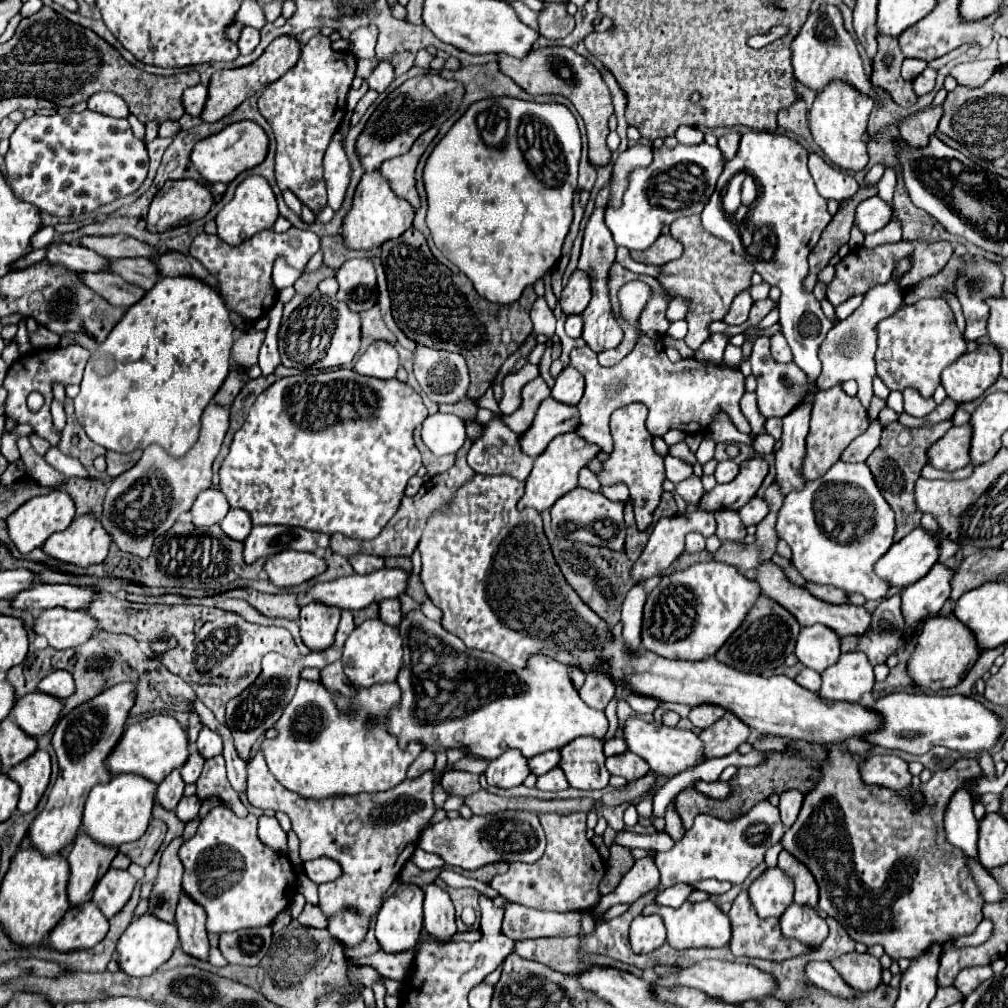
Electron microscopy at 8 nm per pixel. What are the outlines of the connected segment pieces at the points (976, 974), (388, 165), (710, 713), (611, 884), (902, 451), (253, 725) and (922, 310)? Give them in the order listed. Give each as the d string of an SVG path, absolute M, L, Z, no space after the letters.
M979 966L979 968L967 968L959 976L955 976L953 986L963 994L969 996L981 982L985 982L989 976L993 976L991 966Z
M431 128L429 132L421 134L407 154L385 160L379 168L379 172L389 180L393 192L397 196L405 198L413 208L419 208L419 204L421 204L417 188L415 188L415 170L417 170L419 158L427 150L427 146L433 142L437 132L439 132L439 128Z
M703 704L703 706L699 706L699 708L693 708L691 712L689 712L689 720L691 720L691 724L693 726L697 726L697 728L709 728L717 718L721 718L725 714L725 710L723 708L717 708L717 706L711 706L711 704Z
M611 848L611 856L609 856L609 862L605 868L605 876L603 876L601 886L599 886L601 896L613 892L617 888L617 884L621 882L621 878L631 870L633 864L635 864L635 860L633 860L629 848L621 848L621 850Z
M951 420L941 422L937 426L923 426L919 430L911 430L913 434L913 442L909 446L899 446L897 444L897 434L903 432L905 428L899 422L889 424L887 428L883 428L883 436L881 436L881 444L879 448L867 458L867 466L875 476L875 482L881 490L881 494L885 496L885 500L889 502L889 506L895 512L895 522L897 522L897 532L895 532L895 540L901 540L905 534L909 534L913 528L919 526L921 520L921 512L915 506L913 500L913 488L915 488L915 480L921 476L921 468L927 464L927 450L933 446L933 442L937 442L941 436L945 436L945 432L951 428Z
M327 648L325 652L309 652L307 656L301 656L299 660L289 660L277 652L269 652L261 662L261 674L259 678L243 690L239 696L231 698L227 702L225 712L225 726L231 730L235 740L235 750L241 756L241 760L249 760L249 752L253 744L259 740L261 734L265 734L269 728L275 726L275 722L281 718L281 712L285 710L285 704L293 698L293 692L297 688L297 680L301 678L303 668L319 668L323 670L327 664L333 664L341 658L341 652L335 652L335 648Z
M927 298L913 306L903 306L901 312L895 312L893 316L881 320L877 328L879 328L879 348L875 356L877 376L889 390L903 392L905 388L915 388L923 398L931 398L941 382L941 372L967 352L967 344L955 324L955 316L943 298Z

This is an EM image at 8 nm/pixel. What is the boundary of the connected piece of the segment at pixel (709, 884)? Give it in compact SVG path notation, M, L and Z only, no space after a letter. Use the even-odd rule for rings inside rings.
M699 880L699 882L693 882L693 888L695 890L701 890L701 892L707 892L707 894L721 894L723 890L727 892L729 890L729 882L719 882L719 880Z

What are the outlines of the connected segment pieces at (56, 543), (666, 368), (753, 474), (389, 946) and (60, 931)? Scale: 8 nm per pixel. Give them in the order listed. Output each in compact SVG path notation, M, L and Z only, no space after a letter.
M87 514L71 522L63 532L51 534L43 544L43 552L59 562L87 568L105 560L111 546L111 536L103 530L101 522Z
M641 336L631 354L611 368L599 366L597 354L589 346L571 350L571 364L585 376L587 382L585 394L577 404L581 414L577 434L597 444L605 454L613 450L612 437L609 434L609 416L613 410L631 402L641 402L649 408L647 428L653 436L665 436L665 432L673 428L685 434L705 432L705 424L709 424L717 412L725 412L739 432L751 432L749 422L739 410L739 400L745 394L745 376L735 368L703 364L695 358L683 358L673 364L665 354L661 338L653 340Z
M751 458L743 462L737 478L731 484L717 484L701 498L701 508L705 508L707 512L715 512L721 508L741 510L743 504L755 496L767 472L769 466L763 458Z
M401 884L399 890L383 902L375 938L383 952L399 954L413 950L423 928L423 890L413 884Z
M93 902L71 906L61 922L49 934L49 944L61 952L73 948L89 948L105 938L109 930L107 918Z

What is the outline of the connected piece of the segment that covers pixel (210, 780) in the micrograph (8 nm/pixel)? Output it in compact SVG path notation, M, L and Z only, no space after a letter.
M217 758L205 762L205 768L197 780L195 794L201 802L217 796L223 802L223 806L227 806L233 814L237 814L239 818L247 816L247 808L243 806L243 802L239 800L239 796L235 794L235 790L231 788L231 784L227 780L225 762L217 762Z

